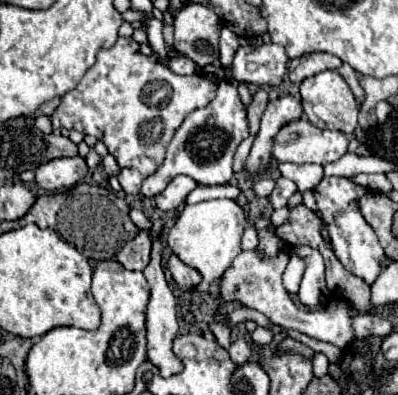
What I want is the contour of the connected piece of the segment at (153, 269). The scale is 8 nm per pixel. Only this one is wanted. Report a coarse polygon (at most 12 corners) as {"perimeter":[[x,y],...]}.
{"perimeter":[[160,241],[144,269],[148,359],[162,377],[182,371],[172,353],[176,299],[160,265]]}

